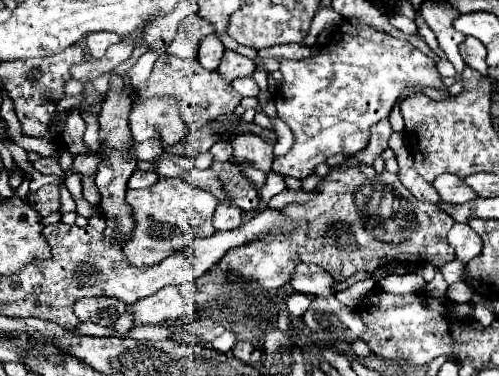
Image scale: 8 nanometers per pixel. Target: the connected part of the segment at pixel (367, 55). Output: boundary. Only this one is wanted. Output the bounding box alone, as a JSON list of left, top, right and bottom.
[272,19,448,179]

